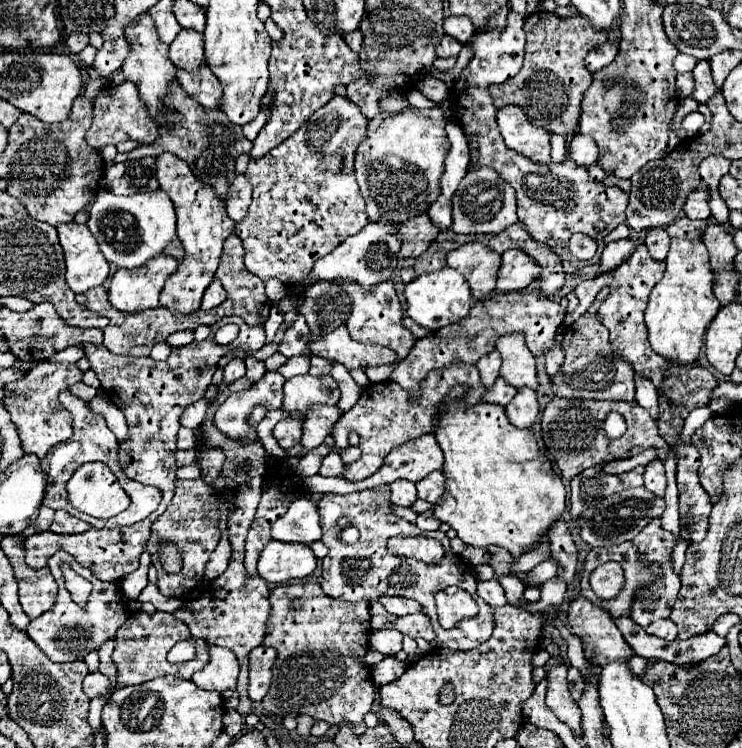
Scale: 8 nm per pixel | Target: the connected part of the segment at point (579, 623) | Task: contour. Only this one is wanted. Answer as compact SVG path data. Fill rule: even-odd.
M579 596L571 602L567 610L567 622L571 632L581 636L585 658L593 660L595 664L605 666L611 660L633 656L607 610L593 606L587 598Z

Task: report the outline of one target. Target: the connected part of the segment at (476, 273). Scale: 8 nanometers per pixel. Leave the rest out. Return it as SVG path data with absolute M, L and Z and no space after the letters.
M479 242L463 244L447 254L447 264L467 278L475 300L483 300L493 294L501 254L495 254L489 246Z

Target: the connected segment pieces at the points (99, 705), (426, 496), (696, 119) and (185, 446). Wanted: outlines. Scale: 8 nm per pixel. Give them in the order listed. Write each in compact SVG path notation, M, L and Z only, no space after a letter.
M95 698L95 700L91 700L91 708L89 708L89 724L91 724L93 732L97 732L99 726L101 726L101 710L103 710L105 702L107 702L105 698Z
M431 472L427 478L417 482L417 494L421 500L435 504L445 492L445 476L443 472Z
M693 112L693 114L685 116L685 120L683 120L683 128L685 128L687 136L695 136L699 132L701 124L703 124L703 114L701 112Z
M181 428L179 430L179 440L177 440L177 448L179 450L191 450L195 448L195 430L189 430L189 428Z

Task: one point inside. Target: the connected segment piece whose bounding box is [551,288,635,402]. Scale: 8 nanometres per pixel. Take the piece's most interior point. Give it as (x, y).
(590, 370)

